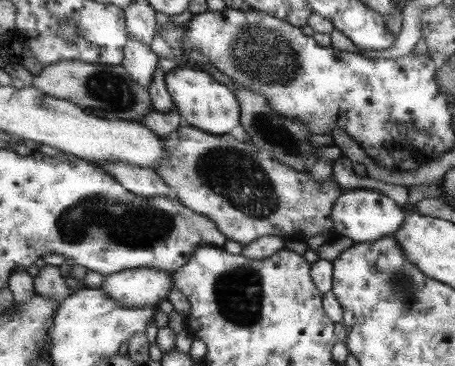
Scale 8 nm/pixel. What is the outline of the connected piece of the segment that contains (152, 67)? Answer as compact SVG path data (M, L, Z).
M129 38L122 66L126 68L132 79L138 81L140 86L149 91L149 85L154 78L155 70L157 70L159 58L147 44L141 40Z

